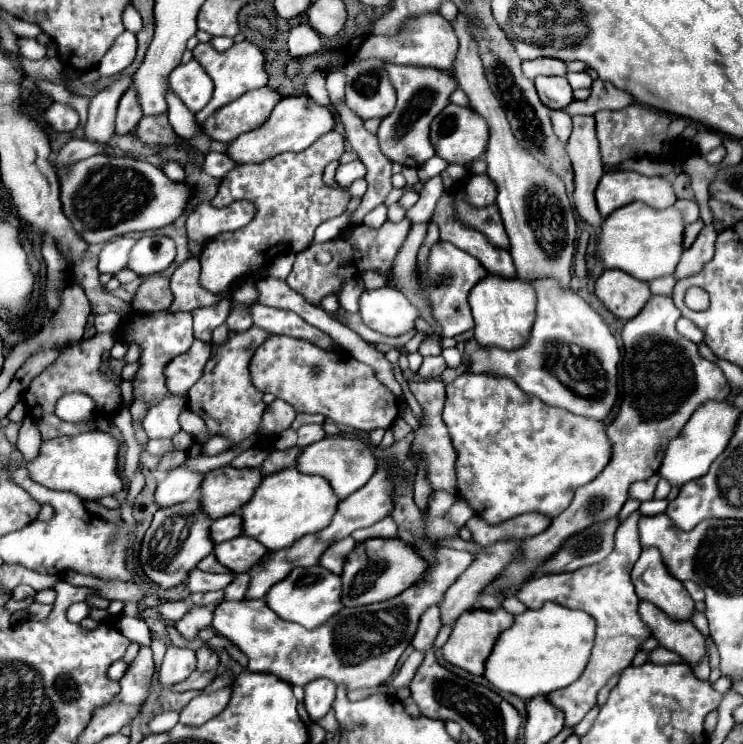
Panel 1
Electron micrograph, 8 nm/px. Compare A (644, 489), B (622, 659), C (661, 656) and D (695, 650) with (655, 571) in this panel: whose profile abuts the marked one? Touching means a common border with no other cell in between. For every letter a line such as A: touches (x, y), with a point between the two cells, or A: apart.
A: apart
B: touches (631, 577)
C: apart
D: touches (663, 611)

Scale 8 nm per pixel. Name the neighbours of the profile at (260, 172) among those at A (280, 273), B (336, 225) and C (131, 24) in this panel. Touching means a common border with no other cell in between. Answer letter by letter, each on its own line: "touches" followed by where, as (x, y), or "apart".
A: touches (279, 255)
B: touches (324, 222)
C: apart

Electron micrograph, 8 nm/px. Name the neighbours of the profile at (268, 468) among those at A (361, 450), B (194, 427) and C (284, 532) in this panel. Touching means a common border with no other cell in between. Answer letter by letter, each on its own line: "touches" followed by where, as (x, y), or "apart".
A: touches (296, 457)
B: apart
C: touches (280, 470)

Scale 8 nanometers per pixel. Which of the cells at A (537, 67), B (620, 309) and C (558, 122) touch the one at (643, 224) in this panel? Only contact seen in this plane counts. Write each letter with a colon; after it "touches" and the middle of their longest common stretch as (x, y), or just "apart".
A: apart
B: touches (627, 272)
C: apart

